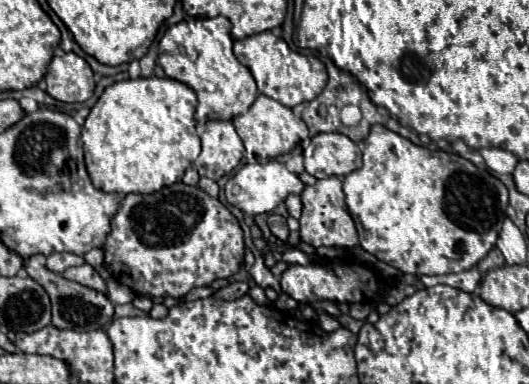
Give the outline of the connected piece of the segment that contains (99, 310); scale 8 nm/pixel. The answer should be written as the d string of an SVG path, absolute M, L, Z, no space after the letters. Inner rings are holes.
M43 254L31 256L25 270L49 294L51 306L53 306L53 326L55 328L83 332L83 330L101 330L111 322L111 318L113 318L113 302L109 302L109 298L105 294L99 294L97 290L91 290L91 288L87 288L83 284L77 284L77 282L71 282L71 280L63 278L61 274L49 272L45 268L45 256Z

